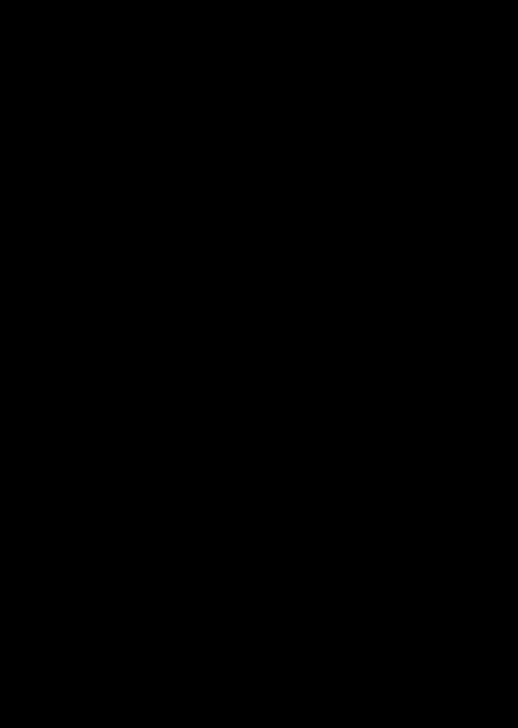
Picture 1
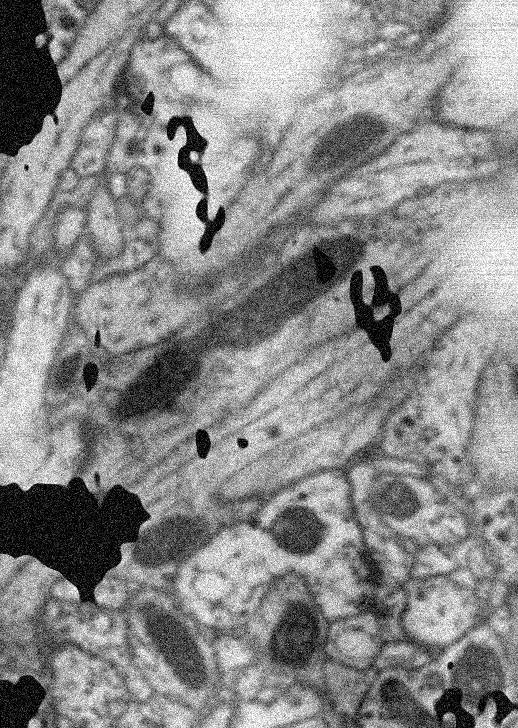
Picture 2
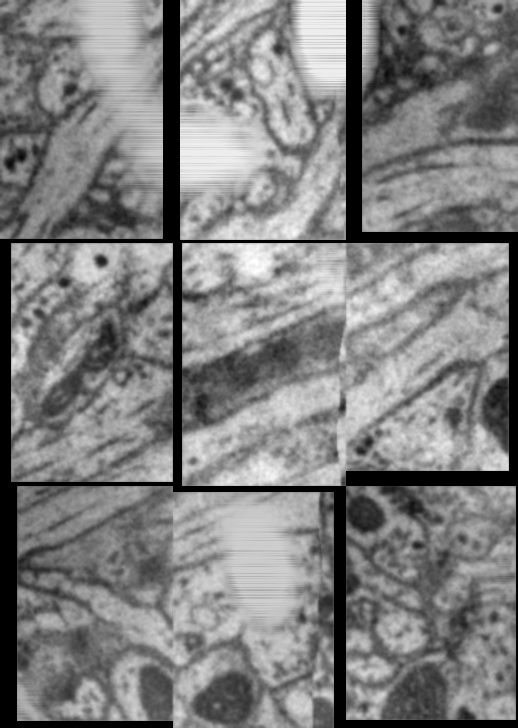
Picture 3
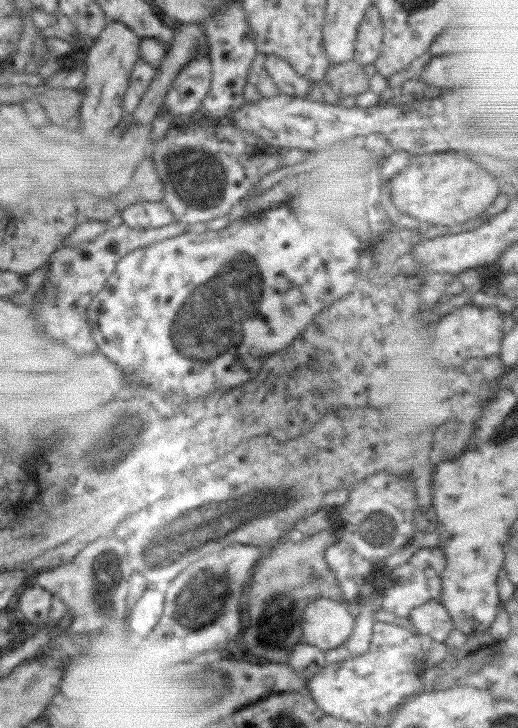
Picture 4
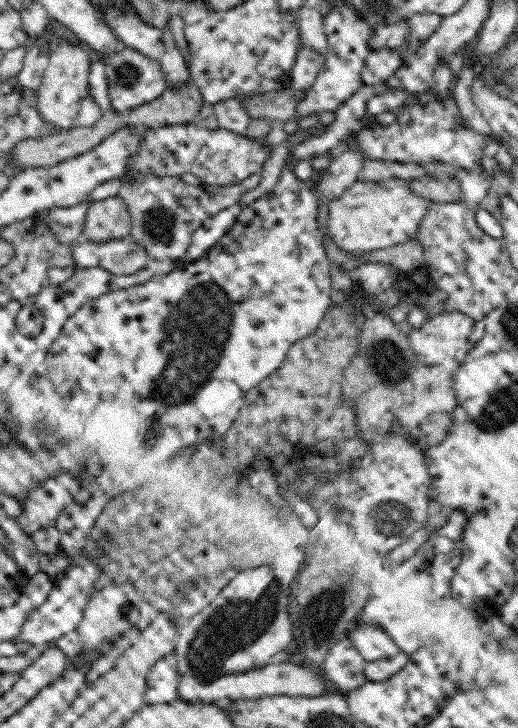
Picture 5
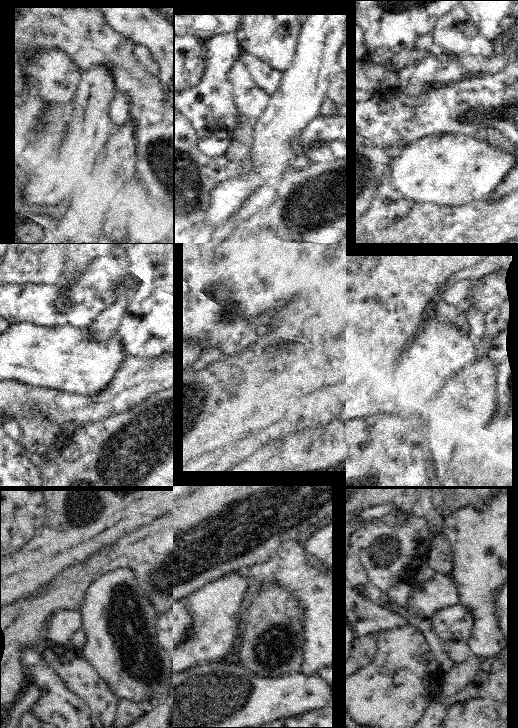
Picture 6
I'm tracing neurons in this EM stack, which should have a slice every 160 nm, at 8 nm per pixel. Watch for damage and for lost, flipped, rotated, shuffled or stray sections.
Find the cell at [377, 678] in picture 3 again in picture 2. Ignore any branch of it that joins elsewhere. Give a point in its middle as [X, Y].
[406, 654]

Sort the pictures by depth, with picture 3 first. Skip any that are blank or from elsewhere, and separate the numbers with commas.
3, 2, 6, 4, 5

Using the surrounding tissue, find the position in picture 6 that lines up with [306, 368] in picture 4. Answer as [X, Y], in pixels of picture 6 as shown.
[338, 363]

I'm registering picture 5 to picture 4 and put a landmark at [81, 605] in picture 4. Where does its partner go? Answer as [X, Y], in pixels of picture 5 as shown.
[100, 671]

